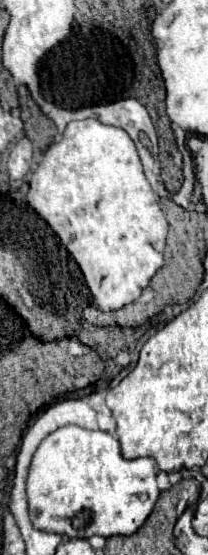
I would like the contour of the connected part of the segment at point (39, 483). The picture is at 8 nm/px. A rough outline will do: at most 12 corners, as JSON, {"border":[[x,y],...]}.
{"border":[[65,425],[33,455],[41,531],[133,535],[157,463],[107,431]]}

